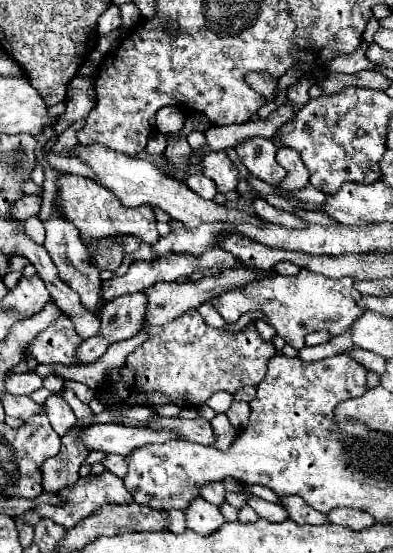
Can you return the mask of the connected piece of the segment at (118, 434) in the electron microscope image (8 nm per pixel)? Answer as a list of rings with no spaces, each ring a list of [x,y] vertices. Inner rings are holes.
[[[95,424],[85,428],[81,440],[89,450],[129,456],[135,448],[163,444],[167,440],[181,440],[181,436],[175,436],[173,432],[151,432],[151,428],[143,428],[141,424]]]

